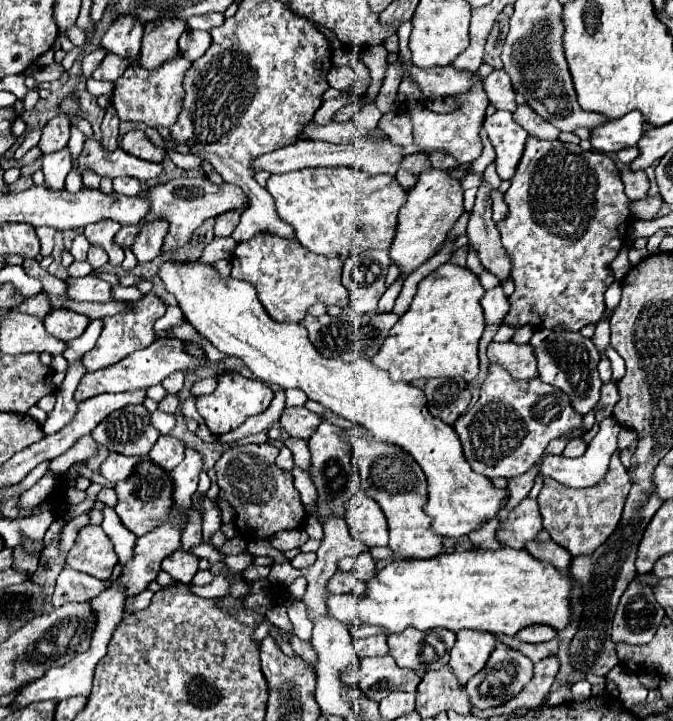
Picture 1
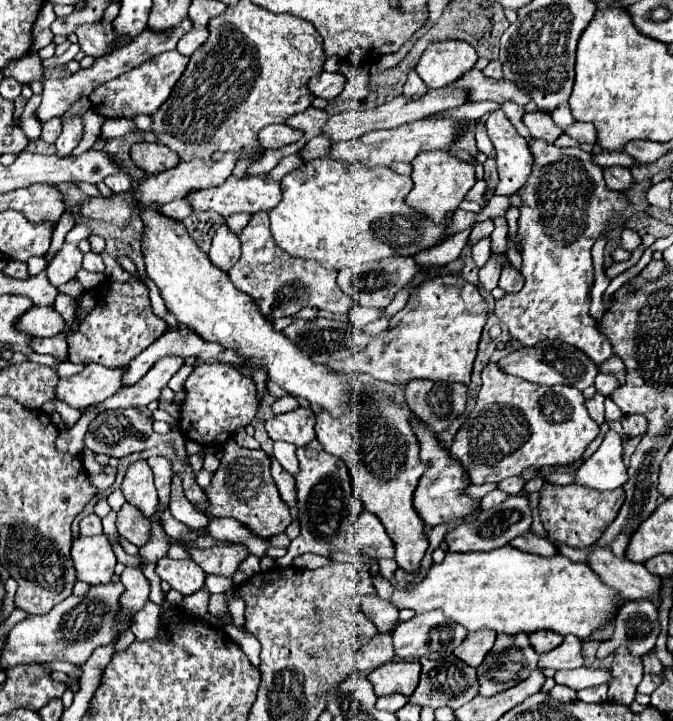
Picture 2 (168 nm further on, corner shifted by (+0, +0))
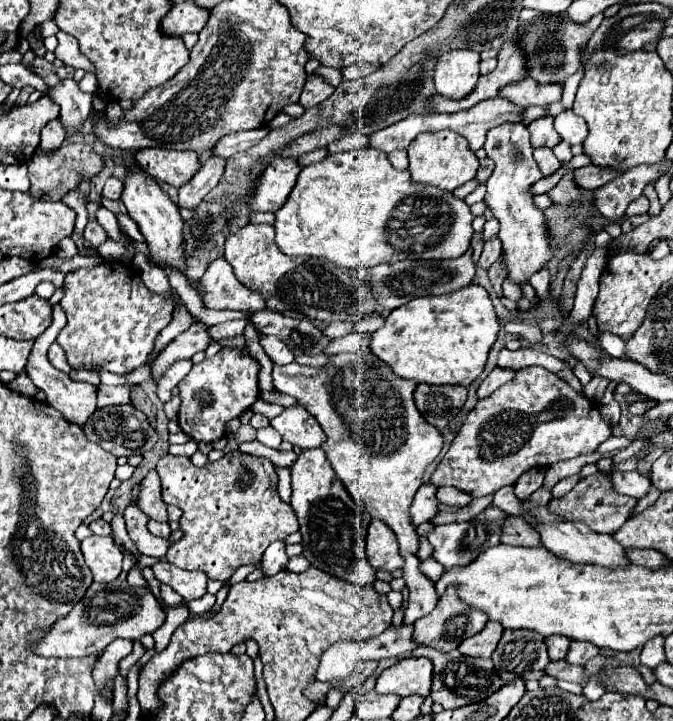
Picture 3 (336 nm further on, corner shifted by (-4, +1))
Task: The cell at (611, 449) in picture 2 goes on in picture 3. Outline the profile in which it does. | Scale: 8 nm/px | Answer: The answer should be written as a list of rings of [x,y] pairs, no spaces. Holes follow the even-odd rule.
[[[613,471],[613,487],[617,487],[617,493],[629,495],[635,499],[641,499],[651,489],[651,479],[643,477],[641,473],[619,473]]]

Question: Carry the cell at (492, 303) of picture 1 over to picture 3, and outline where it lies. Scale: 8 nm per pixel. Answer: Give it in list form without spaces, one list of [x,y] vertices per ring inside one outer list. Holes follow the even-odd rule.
[[[491,237],[483,243],[483,253],[481,253],[481,259],[479,259],[479,265],[483,269],[489,269],[497,259],[501,257],[501,241],[497,237]]]

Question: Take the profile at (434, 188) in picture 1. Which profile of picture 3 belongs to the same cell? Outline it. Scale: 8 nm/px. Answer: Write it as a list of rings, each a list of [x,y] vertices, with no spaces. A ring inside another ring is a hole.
[[[441,129],[433,133],[425,131],[417,135],[407,147],[407,153],[409,153],[409,171],[413,181],[425,185],[437,185],[445,191],[453,191],[455,187],[475,179],[475,173],[479,169],[479,159],[467,147],[467,141],[449,129]]]

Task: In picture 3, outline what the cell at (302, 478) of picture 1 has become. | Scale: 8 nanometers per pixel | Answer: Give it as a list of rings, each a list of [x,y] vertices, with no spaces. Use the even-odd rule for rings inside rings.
[[[269,425],[269,427],[263,427],[263,429],[257,429],[257,441],[261,441],[267,447],[277,449],[279,443],[281,443],[281,435]]]

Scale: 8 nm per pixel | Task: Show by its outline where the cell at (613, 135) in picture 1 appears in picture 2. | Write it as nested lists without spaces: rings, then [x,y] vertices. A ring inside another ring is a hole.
[[[575,122],[567,134],[579,142],[589,142],[589,144],[595,144],[597,142],[597,130],[593,128],[593,124],[589,122]]]

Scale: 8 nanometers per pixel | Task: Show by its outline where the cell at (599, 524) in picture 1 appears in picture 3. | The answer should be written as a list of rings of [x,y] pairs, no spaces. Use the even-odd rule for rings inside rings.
[[[601,471],[591,475],[591,477],[581,479],[575,485],[575,489],[571,489],[565,497],[553,499],[549,503],[549,507],[553,507],[553,511],[557,511],[557,515],[561,515],[563,519],[583,521],[583,523],[587,523],[597,533],[615,533],[629,519],[629,515],[631,515],[635,505],[637,505],[637,499],[619,495],[613,489],[613,485],[611,485],[609,473],[601,473]]]

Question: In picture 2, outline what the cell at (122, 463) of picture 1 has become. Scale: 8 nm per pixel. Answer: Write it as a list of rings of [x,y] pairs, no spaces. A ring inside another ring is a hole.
[[[137,460],[127,468],[121,490],[127,498],[127,502],[135,504],[137,508],[141,508],[141,512],[145,512],[149,518],[153,518],[159,498],[157,498],[155,486],[153,486],[153,472],[145,460]]]

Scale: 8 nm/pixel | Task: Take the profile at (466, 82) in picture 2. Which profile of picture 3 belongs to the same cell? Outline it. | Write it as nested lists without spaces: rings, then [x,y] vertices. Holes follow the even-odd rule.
[[[531,77],[523,79],[521,83],[511,83],[509,87],[501,89],[501,93],[499,93],[499,97],[505,97],[521,107],[549,105],[549,103],[561,101],[561,95],[563,95],[563,85],[559,85],[559,83],[541,85]]]

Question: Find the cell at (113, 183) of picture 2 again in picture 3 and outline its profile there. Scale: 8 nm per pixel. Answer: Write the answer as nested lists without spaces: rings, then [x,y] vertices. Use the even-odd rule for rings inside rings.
[[[109,177],[105,187],[103,187],[103,197],[111,199],[111,201],[117,201],[121,197],[121,191],[123,191],[123,183],[117,177]]]

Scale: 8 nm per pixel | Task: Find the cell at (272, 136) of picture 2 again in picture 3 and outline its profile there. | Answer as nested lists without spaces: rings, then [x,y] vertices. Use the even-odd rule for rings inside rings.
[[[253,129],[253,131],[241,131],[241,133],[233,133],[233,135],[225,135],[221,137],[215,145],[213,145],[213,155],[219,155],[219,157],[231,157],[235,153],[241,153],[253,145],[257,145],[261,141],[261,137],[267,135],[269,129]]]

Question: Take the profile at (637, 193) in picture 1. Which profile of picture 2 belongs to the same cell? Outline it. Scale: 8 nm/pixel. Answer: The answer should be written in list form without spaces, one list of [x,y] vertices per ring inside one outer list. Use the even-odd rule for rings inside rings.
[[[611,166],[611,168],[605,168],[603,170],[603,176],[605,176],[605,182],[607,182],[607,186],[611,190],[627,192],[629,188],[633,188],[633,176],[631,176],[631,170],[629,168]]]

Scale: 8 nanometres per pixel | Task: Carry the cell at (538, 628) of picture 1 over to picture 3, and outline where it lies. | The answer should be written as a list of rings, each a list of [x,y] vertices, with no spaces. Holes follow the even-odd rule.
[[[551,635],[551,637],[545,639],[545,643],[547,643],[547,653],[549,653],[551,661],[565,659],[565,655],[569,651],[569,645],[571,645],[571,641],[561,637],[561,635]]]

